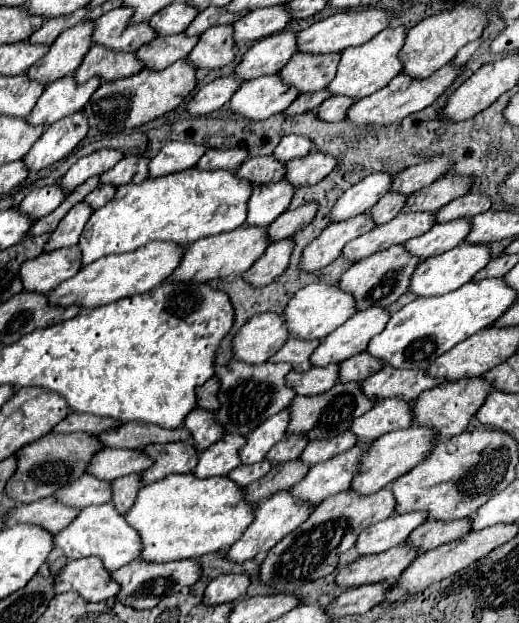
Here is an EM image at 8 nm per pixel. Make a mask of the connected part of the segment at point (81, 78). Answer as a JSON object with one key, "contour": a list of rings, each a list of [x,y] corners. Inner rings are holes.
{"contour":[[[94,45],[90,47],[90,51],[86,53],[84,61],[72,77],[80,85],[92,77],[100,77],[102,81],[116,81],[142,71],[142,67],[144,65],[140,65],[134,53],[112,53],[108,49]]]}

